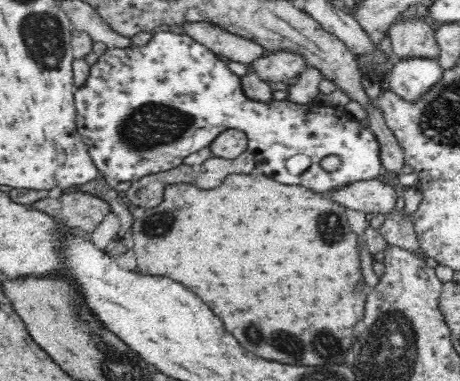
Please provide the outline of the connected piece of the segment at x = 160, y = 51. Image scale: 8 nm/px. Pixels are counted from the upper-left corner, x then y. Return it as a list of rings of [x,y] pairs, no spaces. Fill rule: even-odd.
[[[156,31],[153,37],[146,46],[131,46],[130,48],[115,48],[108,49],[103,55],[99,56],[97,62],[90,66],[89,76],[85,80],[83,86],[78,87],[77,92],[74,94],[74,105],[77,111],[77,130],[82,136],[83,142],[87,145],[89,154],[92,161],[98,168],[103,178],[107,176],[118,180],[119,182],[137,181],[142,176],[148,174],[158,173],[172,169],[183,163],[183,159],[190,154],[201,150],[202,148],[209,147],[212,140],[219,136],[224,130],[238,129],[245,132],[248,138],[248,148],[254,153],[255,157],[255,172],[263,172],[267,176],[271,176],[273,180],[277,182],[283,182],[283,184],[297,184],[297,186],[305,186],[309,190],[315,191],[317,194],[331,194],[335,190],[341,190],[345,186],[349,186],[349,183],[362,180],[380,179],[380,172],[383,169],[380,159],[380,146],[375,138],[371,129],[362,125],[359,121],[355,120],[345,107],[329,107],[322,105],[316,101],[309,102],[307,104],[295,104],[288,100],[277,101],[275,99],[269,102],[259,102],[245,96],[243,92],[240,76],[235,75],[225,62],[221,61],[218,56],[210,49],[197,42],[193,37],[189,37],[187,34],[180,35],[166,31]],[[295,154],[306,154],[311,160],[311,165],[299,176],[293,176],[289,173],[285,162]],[[331,154],[340,156],[341,166],[332,172],[329,172],[321,167],[320,160]]]

